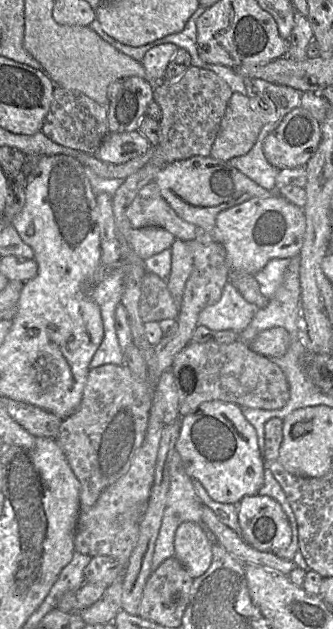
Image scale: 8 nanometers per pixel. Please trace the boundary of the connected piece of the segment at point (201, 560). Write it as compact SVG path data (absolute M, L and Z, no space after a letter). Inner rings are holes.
M183 522L174 535L175 557L192 578L201 576L212 560L212 543L204 528L194 522Z

